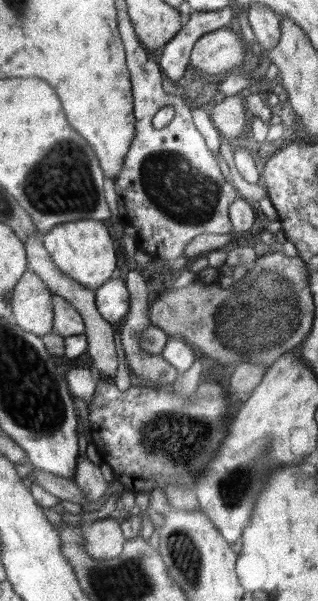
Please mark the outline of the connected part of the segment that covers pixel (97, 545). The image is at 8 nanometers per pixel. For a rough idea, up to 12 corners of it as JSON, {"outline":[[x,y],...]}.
{"outline":[[114,519],[84,524],[84,549],[96,559],[123,551]]}

